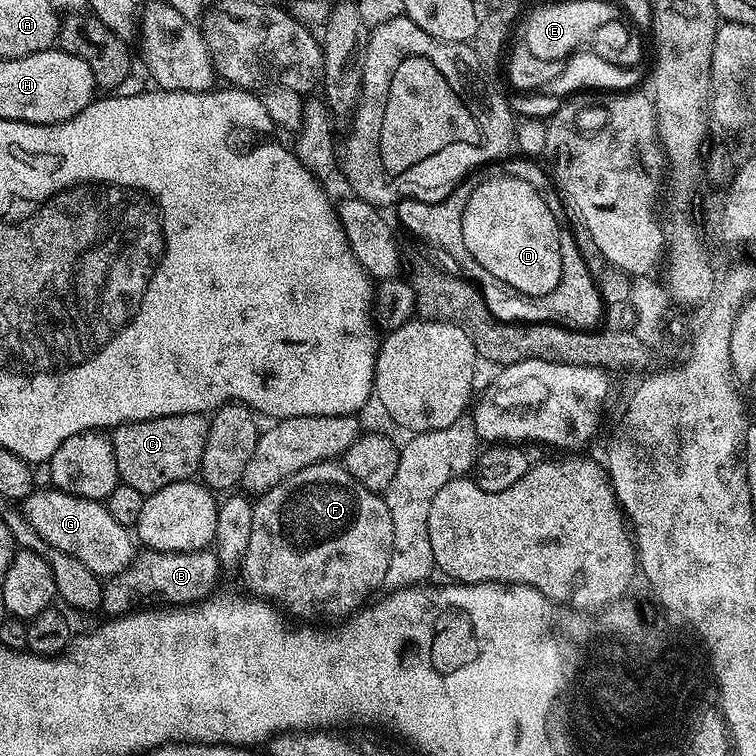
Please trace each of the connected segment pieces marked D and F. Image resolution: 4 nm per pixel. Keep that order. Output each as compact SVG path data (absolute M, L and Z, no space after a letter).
M489 175L470 194L470 202L466 202L466 210L460 214L460 233L466 250L494 278L527 296L541 296L554 290L562 272L562 228L556 225L556 220L557 213L550 210L548 201L538 195L530 182Z
M314 462L299 468L255 501L250 542L242 557L244 580L249 593L279 606L285 613L344 616L347 612L355 613L375 588L384 588L393 546L394 522L390 522L383 495L362 486L344 469L343 463Z

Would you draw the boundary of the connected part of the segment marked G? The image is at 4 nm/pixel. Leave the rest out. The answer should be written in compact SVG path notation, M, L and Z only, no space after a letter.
M51 486L37 487L22 501L22 511L30 526L34 526L34 530L49 546L78 558L99 578L118 574L123 568L129 567L134 559L133 533L114 522L107 507L99 500L78 498Z

